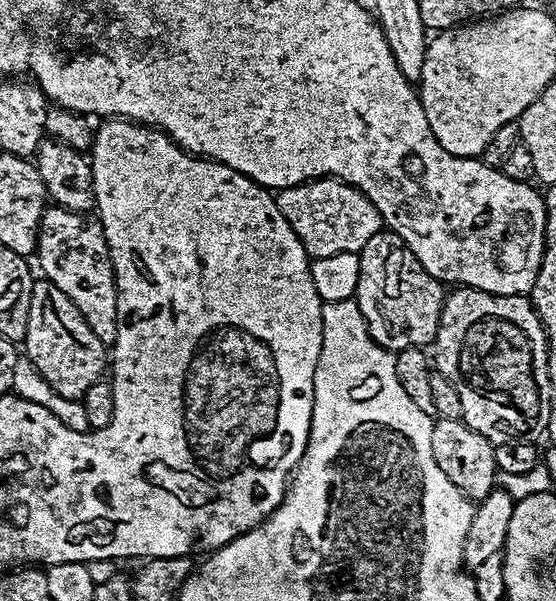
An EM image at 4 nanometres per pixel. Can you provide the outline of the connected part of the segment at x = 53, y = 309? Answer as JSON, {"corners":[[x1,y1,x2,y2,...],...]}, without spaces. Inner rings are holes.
{"corners":[[43,277,37,278,32,285,22,347,28,350,25,351,26,357,36,366,38,373,46,377,50,389,62,393,62,397,67,399,83,400,86,389,101,382,103,375,100,374,106,371,106,345,94,337,94,329,86,325,74,301,70,301,58,285]]}

